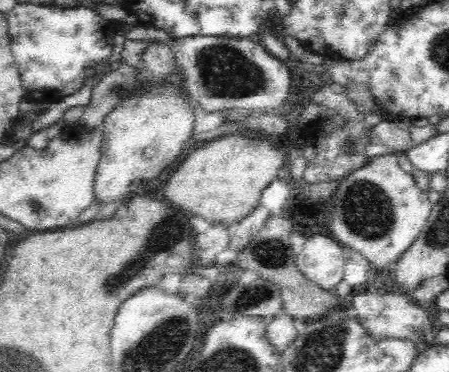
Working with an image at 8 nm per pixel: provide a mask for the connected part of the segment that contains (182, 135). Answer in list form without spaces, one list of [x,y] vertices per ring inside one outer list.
[[[153,43],[143,50],[143,60],[139,63],[141,72],[139,79],[143,83],[149,83],[149,86],[137,94],[127,98],[118,107],[107,116],[103,124],[102,149],[100,159],[95,167],[93,192],[94,199],[100,206],[109,206],[109,204],[125,204],[131,197],[139,193],[139,190],[153,178],[161,176],[169,166],[177,162],[181,156],[181,151],[193,140],[192,134],[194,122],[194,110],[189,103],[187,92],[180,86],[182,74],[177,66],[175,55],[168,45],[156,45]]]

